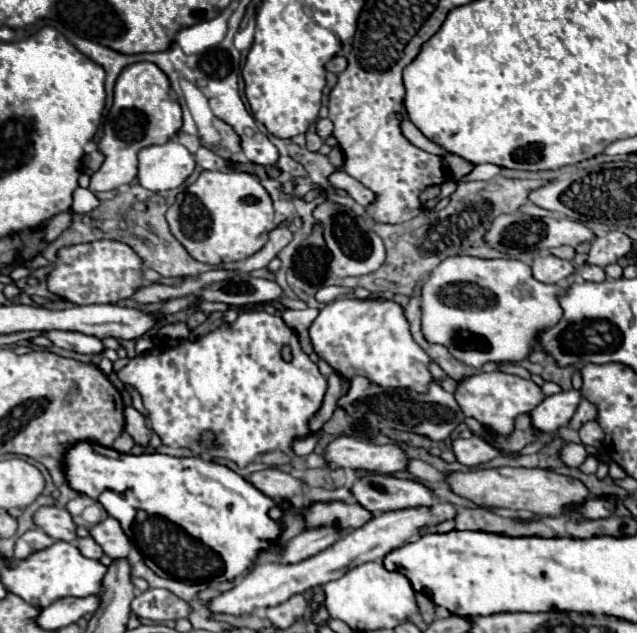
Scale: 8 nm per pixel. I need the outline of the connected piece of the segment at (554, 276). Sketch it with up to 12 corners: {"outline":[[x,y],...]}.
{"outline":[[533,257],[533,277],[555,285],[575,273],[571,261]]}

